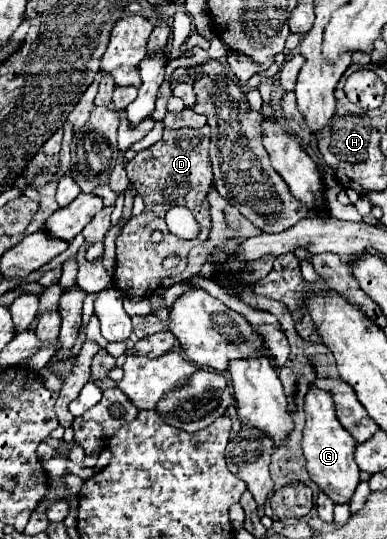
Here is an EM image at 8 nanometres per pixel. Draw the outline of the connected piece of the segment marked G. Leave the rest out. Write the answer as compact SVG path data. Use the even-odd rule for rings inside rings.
M310 384L308 392L304 396L304 414L306 414L306 426L302 432L302 452L306 458L306 470L312 478L312 482L316 482L320 486L320 490L326 492L336 504L350 502L350 498L360 482L360 478L358 478L360 470L354 462L356 440L352 438L352 434L348 434L344 430L344 426L340 426L340 422L336 418L332 394Z

